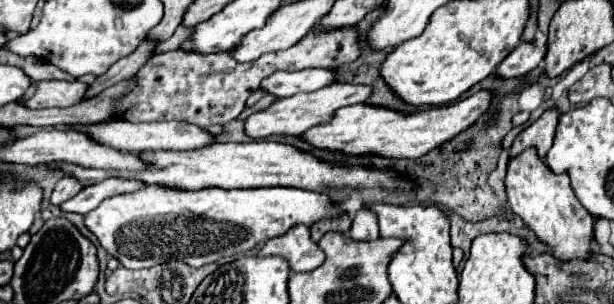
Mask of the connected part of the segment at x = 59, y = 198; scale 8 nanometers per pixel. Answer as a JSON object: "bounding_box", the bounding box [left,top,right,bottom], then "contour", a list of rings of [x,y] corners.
{"bounding_box":[51,176,85,204],"contour":[[[63,176],[63,178],[57,182],[57,186],[55,186],[53,194],[51,194],[51,204],[63,204],[65,200],[73,198],[75,194],[79,194],[83,188],[85,188],[85,186],[81,186],[81,182],[77,182],[75,178]]]}

